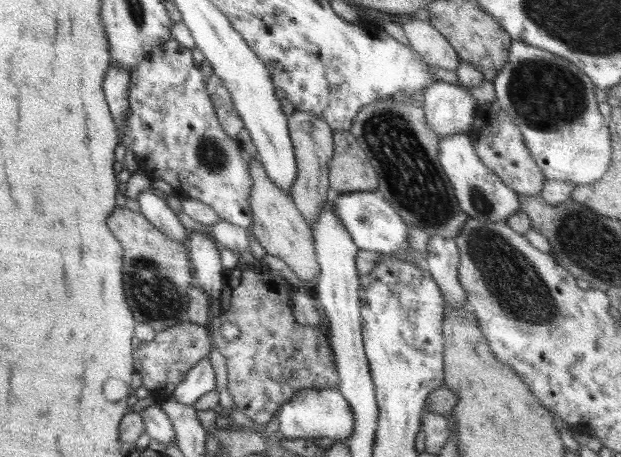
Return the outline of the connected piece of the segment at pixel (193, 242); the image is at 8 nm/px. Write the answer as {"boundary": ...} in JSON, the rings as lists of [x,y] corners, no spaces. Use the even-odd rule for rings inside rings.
{"boundary":[[[189,231],[187,234],[189,259],[193,276],[208,298],[219,298],[225,284],[226,270],[220,260],[220,246],[210,236]]]}

